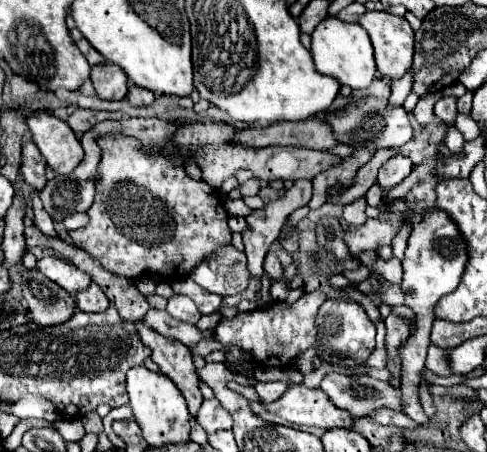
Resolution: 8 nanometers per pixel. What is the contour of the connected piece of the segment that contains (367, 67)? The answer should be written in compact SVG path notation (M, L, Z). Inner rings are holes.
M328 17L322 21L312 33L310 47L316 71L328 77L334 77L340 85L348 85L352 89L366 89L376 79L376 63L372 55L372 45L368 33L356 23L344 23L336 17Z

